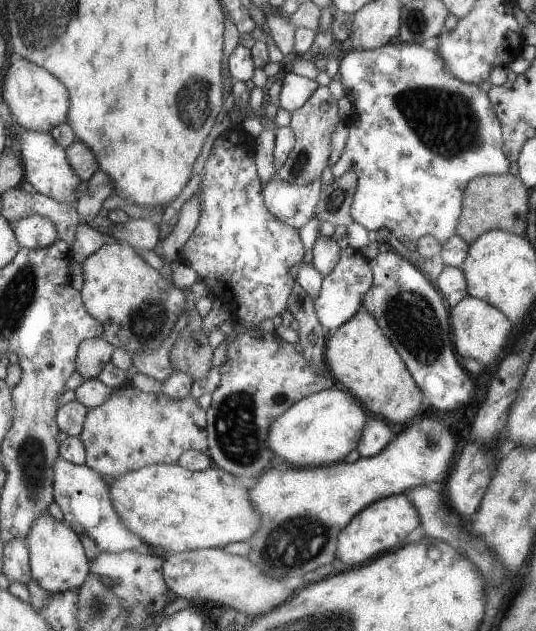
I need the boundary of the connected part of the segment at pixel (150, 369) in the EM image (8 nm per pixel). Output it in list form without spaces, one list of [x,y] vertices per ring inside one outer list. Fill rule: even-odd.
[[[172,333],[165,338],[164,343],[157,350],[134,353],[131,356],[132,364],[139,372],[143,372],[163,384],[173,372],[169,353],[176,339],[175,333]]]

